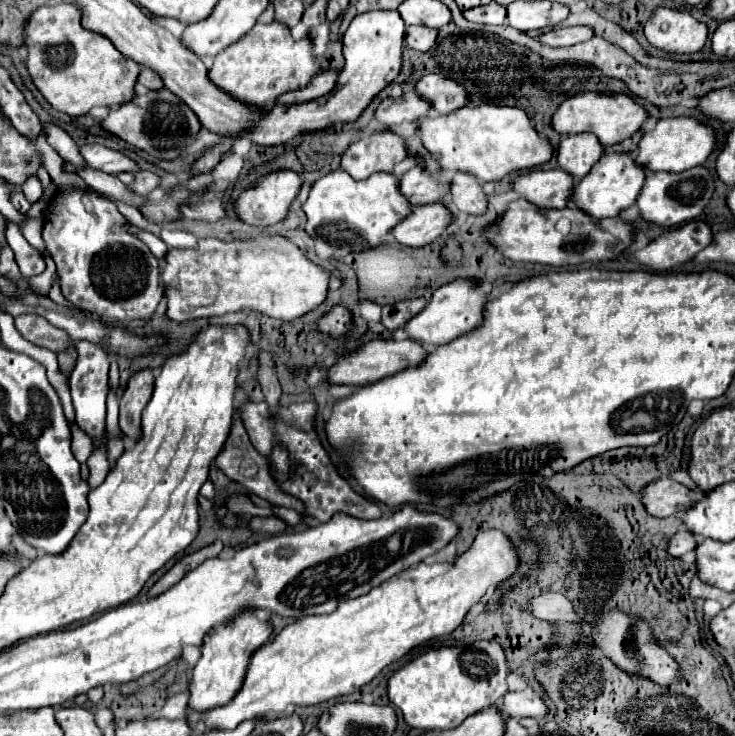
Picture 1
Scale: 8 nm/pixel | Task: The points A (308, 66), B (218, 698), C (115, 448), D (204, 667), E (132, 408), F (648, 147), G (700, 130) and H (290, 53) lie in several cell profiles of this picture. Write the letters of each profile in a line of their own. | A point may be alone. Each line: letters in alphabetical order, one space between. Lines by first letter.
A H
B D
C
E
F G

